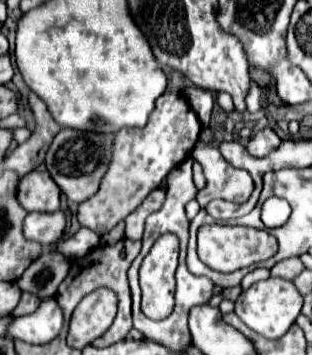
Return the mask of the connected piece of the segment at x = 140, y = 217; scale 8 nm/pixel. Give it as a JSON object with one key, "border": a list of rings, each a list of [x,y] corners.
{"border":[[[136,209],[134,213],[130,213],[130,215],[124,219],[124,223],[126,223],[126,237],[128,237],[128,239],[140,239],[140,237],[142,237],[144,221],[146,221],[146,217],[148,217],[152,211],[158,211],[158,209]]]}

